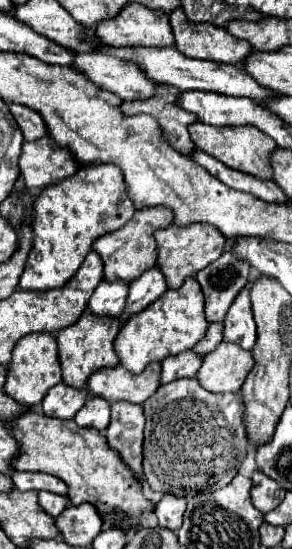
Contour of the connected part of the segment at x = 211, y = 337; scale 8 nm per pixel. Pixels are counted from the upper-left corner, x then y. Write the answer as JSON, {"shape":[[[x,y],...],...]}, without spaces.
{"shape":[[[210,324],[206,336],[192,348],[192,352],[196,352],[198,356],[200,354],[204,356],[204,354],[212,352],[220,342],[222,342],[222,324]]]}

